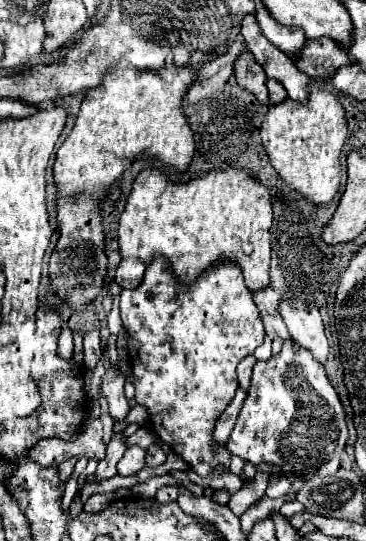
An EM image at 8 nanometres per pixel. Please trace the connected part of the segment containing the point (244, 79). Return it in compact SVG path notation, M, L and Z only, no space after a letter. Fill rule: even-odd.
M243 52L237 62L235 62L235 72L233 72L237 84L251 94L263 104L269 104L269 90L267 90L267 76L263 68L255 62L251 52Z

